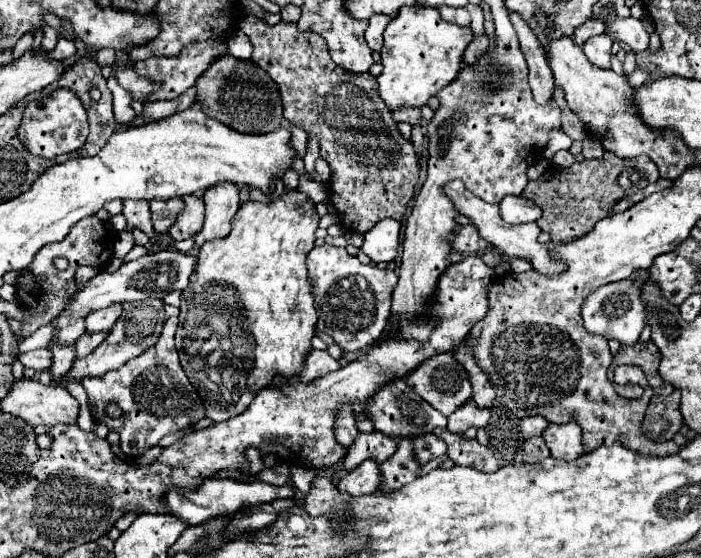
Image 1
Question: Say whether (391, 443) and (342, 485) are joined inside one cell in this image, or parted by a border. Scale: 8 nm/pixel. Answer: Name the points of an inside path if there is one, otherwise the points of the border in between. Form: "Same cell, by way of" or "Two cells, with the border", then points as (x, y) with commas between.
Two cells, with the border (343, 472), (354, 470), (365, 460), (375, 461), (378, 464)

